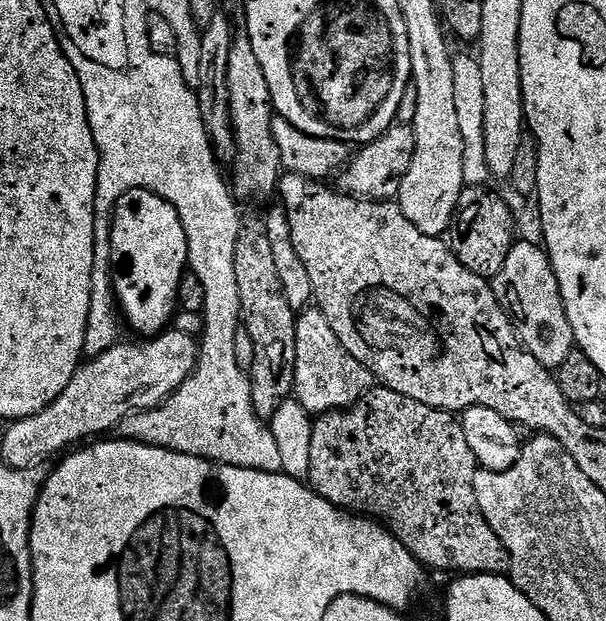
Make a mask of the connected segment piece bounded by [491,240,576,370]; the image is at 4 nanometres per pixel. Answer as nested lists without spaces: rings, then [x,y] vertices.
[[[526,240],[513,243],[506,258],[506,266],[491,281],[496,297],[504,305],[505,312],[516,326],[520,343],[528,349],[542,366],[550,370],[560,369],[566,358],[576,348],[574,330],[562,302],[562,290],[552,269],[552,263],[543,248]]]

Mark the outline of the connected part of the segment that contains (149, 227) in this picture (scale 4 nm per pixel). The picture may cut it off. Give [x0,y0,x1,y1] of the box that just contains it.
[110,188,188,338]

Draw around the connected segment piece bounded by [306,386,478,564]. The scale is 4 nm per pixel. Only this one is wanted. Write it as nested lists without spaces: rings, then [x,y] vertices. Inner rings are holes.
[[[383,386],[373,387],[372,391],[366,393],[357,404],[341,408],[339,412],[325,412],[323,416],[315,417],[311,425],[309,474],[306,480],[312,491],[326,498],[336,508],[345,509],[353,514],[363,514],[365,517],[383,522],[388,531],[397,536],[410,550],[413,558],[421,564],[428,560],[428,556],[432,556],[432,552],[428,552],[428,544],[424,544],[424,540],[428,540],[424,532],[428,532],[428,524],[432,524],[432,520],[428,520],[424,512],[436,512],[436,508],[432,508],[432,504],[436,504],[436,488],[440,488],[440,500],[444,500],[444,488],[452,488],[452,496],[456,496],[456,492],[464,492],[464,496],[468,496],[468,492],[474,492],[474,474],[477,471],[476,458],[470,450],[469,443],[466,442],[461,421],[453,413],[443,412],[440,408],[431,408],[422,402],[414,402],[414,398],[406,398],[406,394],[398,394]],[[444,476],[452,476],[452,484],[444,484]]]

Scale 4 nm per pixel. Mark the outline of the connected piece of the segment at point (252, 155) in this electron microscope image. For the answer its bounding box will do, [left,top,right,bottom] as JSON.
[226,34,282,200]

